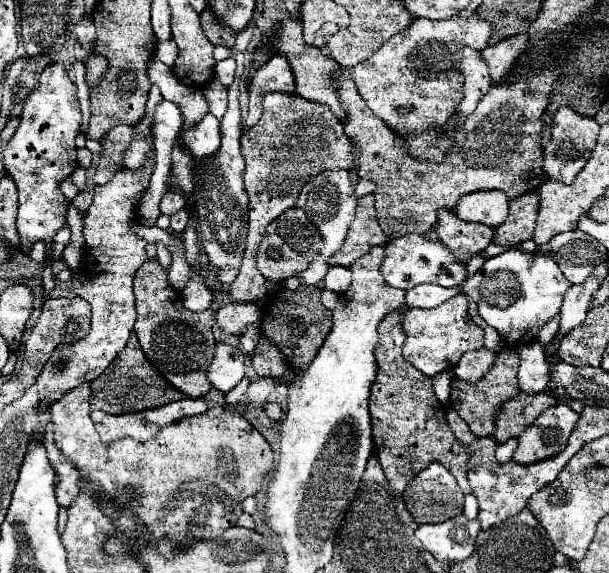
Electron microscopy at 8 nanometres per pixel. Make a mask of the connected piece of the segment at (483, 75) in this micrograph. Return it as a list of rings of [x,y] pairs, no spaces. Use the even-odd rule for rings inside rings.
[[[465,47],[461,53],[461,75],[463,75],[463,99],[457,105],[453,117],[457,123],[465,123],[469,113],[475,111],[479,101],[485,97],[485,91],[491,89],[491,77],[487,65],[481,59],[481,53]]]

